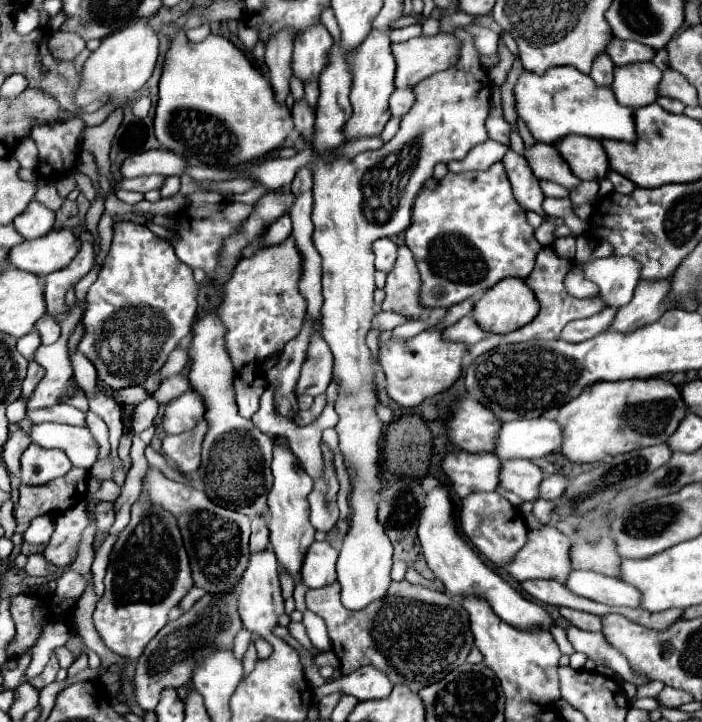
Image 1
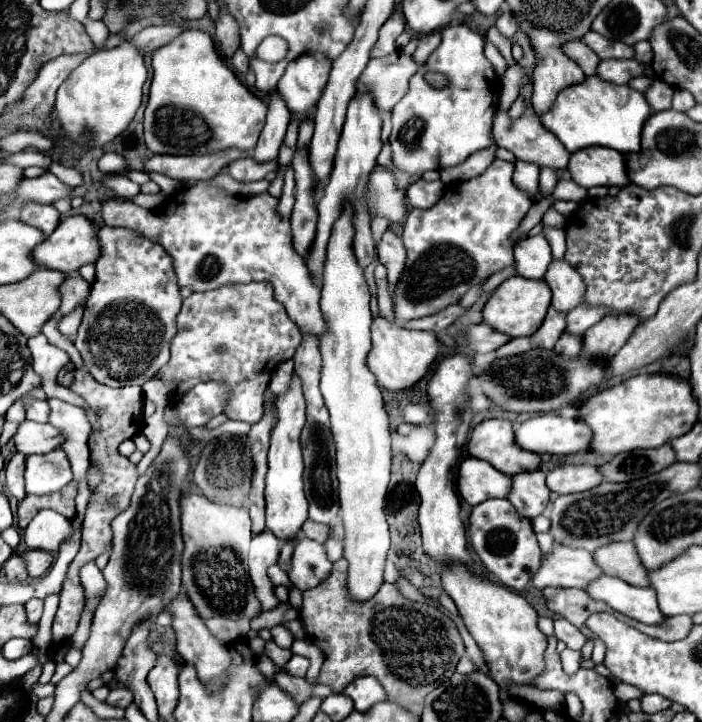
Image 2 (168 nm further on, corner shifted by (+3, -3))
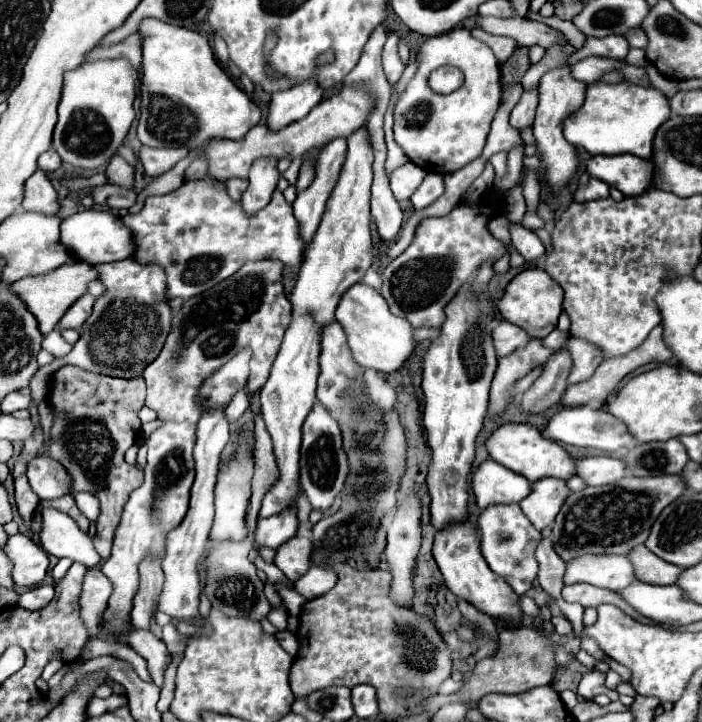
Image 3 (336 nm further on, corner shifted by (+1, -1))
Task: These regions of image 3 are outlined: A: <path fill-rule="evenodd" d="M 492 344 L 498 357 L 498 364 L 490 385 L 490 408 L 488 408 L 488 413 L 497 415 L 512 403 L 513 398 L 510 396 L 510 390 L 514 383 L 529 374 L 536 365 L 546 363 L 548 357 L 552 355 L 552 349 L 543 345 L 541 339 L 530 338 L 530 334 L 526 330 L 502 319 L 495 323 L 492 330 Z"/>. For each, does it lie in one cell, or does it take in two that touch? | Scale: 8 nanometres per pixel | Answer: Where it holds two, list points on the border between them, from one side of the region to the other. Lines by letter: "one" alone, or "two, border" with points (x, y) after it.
A: two, border (530, 338), (522, 347), (498, 358)

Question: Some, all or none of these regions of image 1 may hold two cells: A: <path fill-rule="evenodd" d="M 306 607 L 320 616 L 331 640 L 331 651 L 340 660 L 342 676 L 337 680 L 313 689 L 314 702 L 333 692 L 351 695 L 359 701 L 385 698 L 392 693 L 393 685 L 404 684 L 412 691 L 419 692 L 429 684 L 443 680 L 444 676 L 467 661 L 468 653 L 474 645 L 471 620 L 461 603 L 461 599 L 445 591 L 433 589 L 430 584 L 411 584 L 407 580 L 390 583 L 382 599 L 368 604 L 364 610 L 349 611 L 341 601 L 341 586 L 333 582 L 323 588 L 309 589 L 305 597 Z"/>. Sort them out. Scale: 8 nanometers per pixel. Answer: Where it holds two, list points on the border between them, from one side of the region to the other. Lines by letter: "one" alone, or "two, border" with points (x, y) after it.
A: two, border (343, 675), (368, 664), (381, 670), (393, 684)

